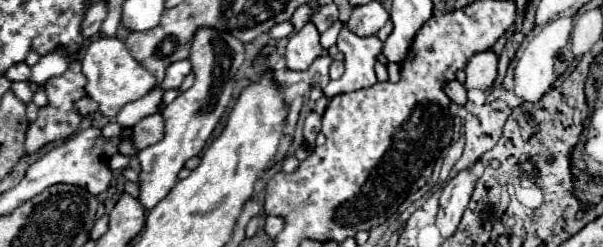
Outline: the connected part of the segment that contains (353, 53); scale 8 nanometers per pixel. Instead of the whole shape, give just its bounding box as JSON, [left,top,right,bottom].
[323,24,382,98]

